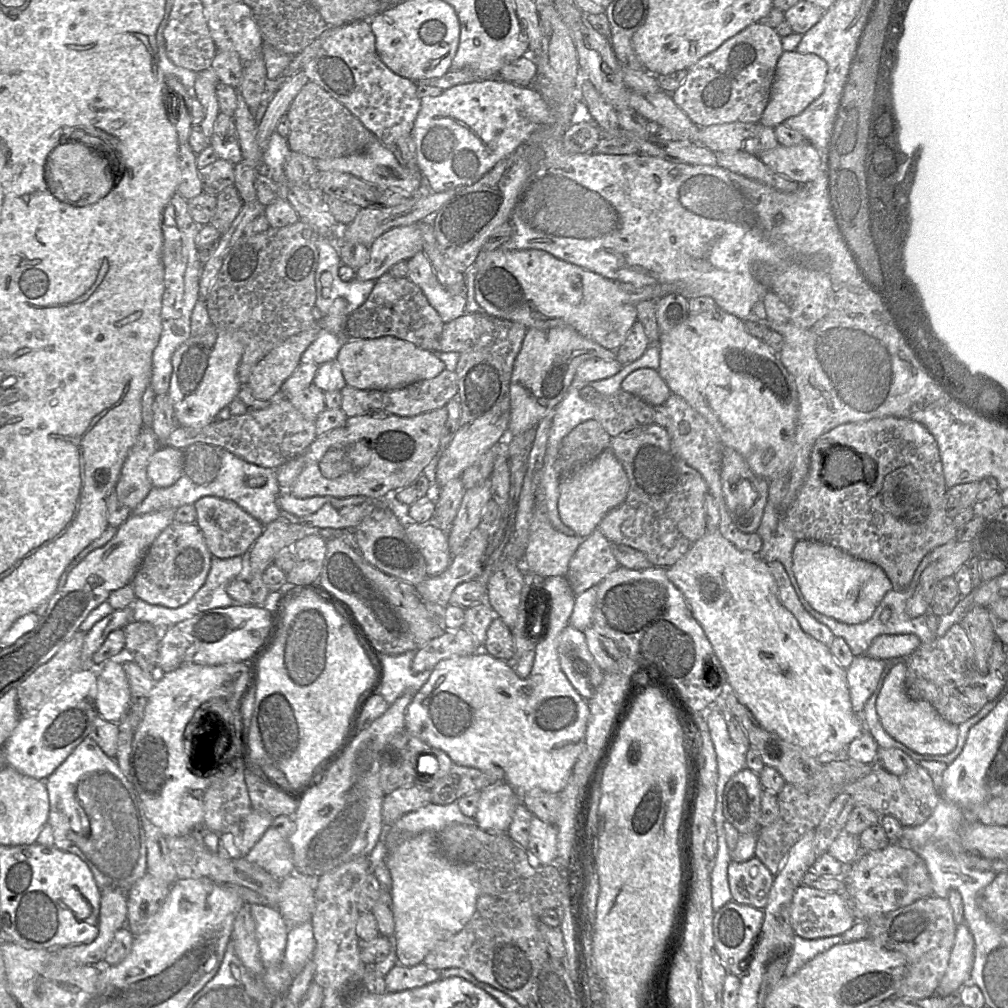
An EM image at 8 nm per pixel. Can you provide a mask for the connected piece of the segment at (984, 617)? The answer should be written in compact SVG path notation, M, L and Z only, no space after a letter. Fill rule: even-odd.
M972 606L960 624L968 635L975 652L975 662L980 673L988 672L988 659L997 639L986 607Z

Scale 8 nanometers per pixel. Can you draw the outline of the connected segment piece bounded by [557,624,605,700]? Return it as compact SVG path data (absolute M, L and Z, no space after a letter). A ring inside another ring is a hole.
M568 624L558 638L560 667L573 688L589 700L602 683L605 672L590 653L583 632Z

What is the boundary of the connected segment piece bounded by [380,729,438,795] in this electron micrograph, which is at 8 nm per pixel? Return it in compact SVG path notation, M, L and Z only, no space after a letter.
M405 730L395 735L384 747L380 763L380 785L385 795L398 788L413 786L421 755L436 758L435 749Z

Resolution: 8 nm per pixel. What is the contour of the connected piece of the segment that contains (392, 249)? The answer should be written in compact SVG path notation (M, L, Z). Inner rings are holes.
M418 223L400 226L378 237L369 249L369 261L355 272L359 281L377 280L400 261L423 251Z

